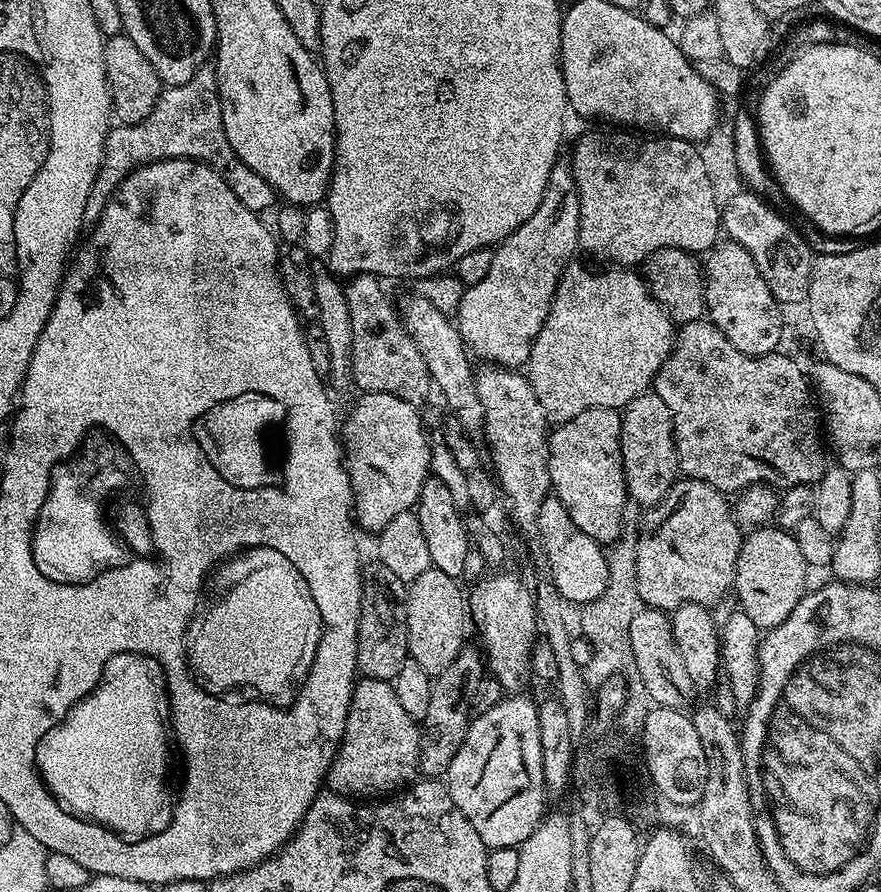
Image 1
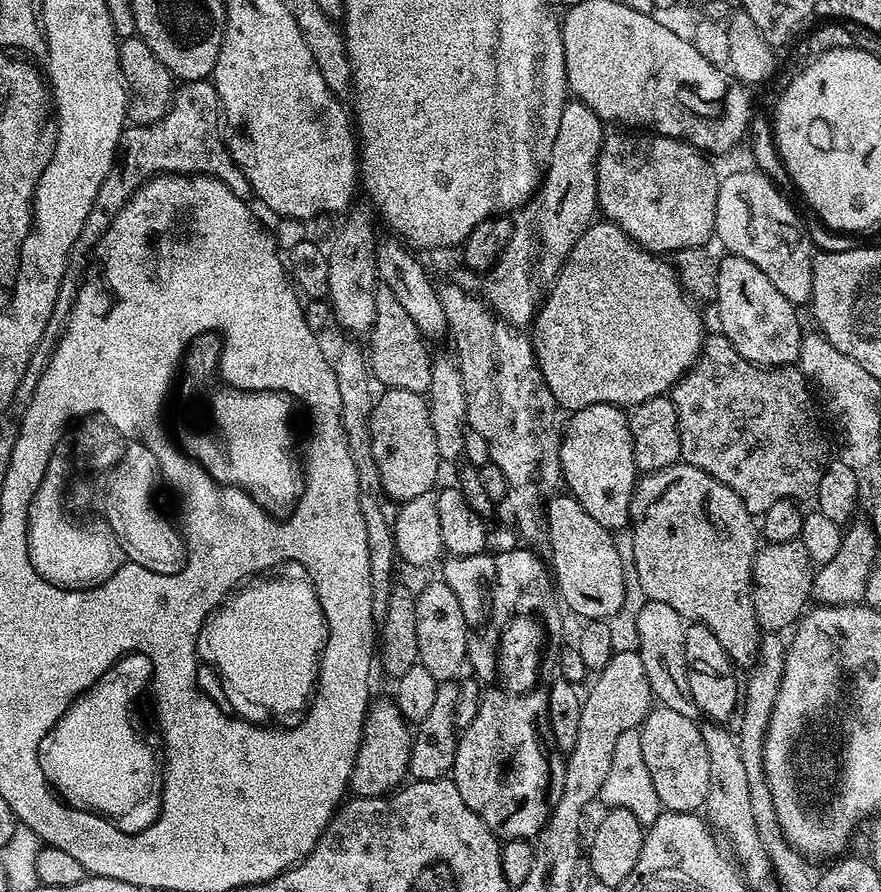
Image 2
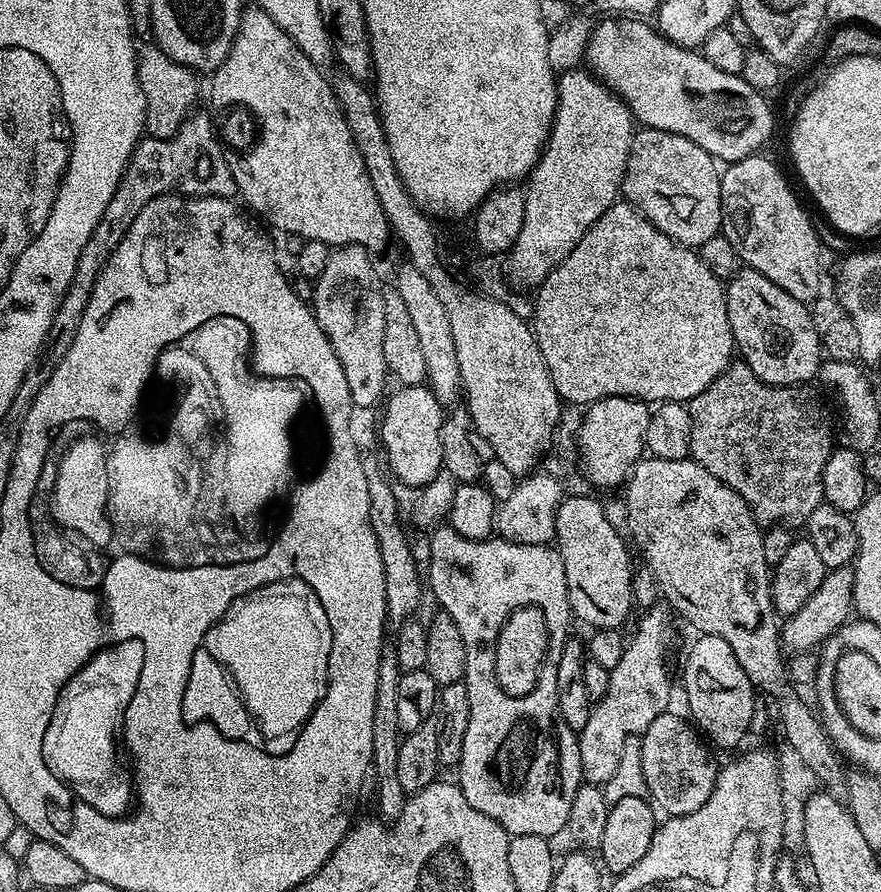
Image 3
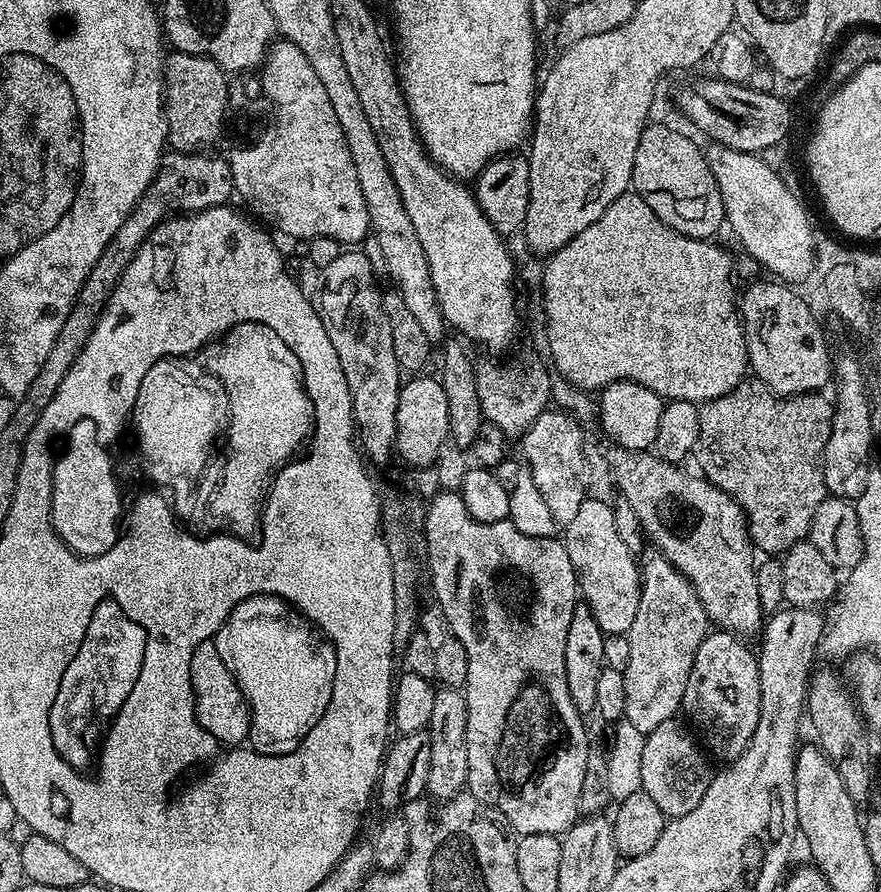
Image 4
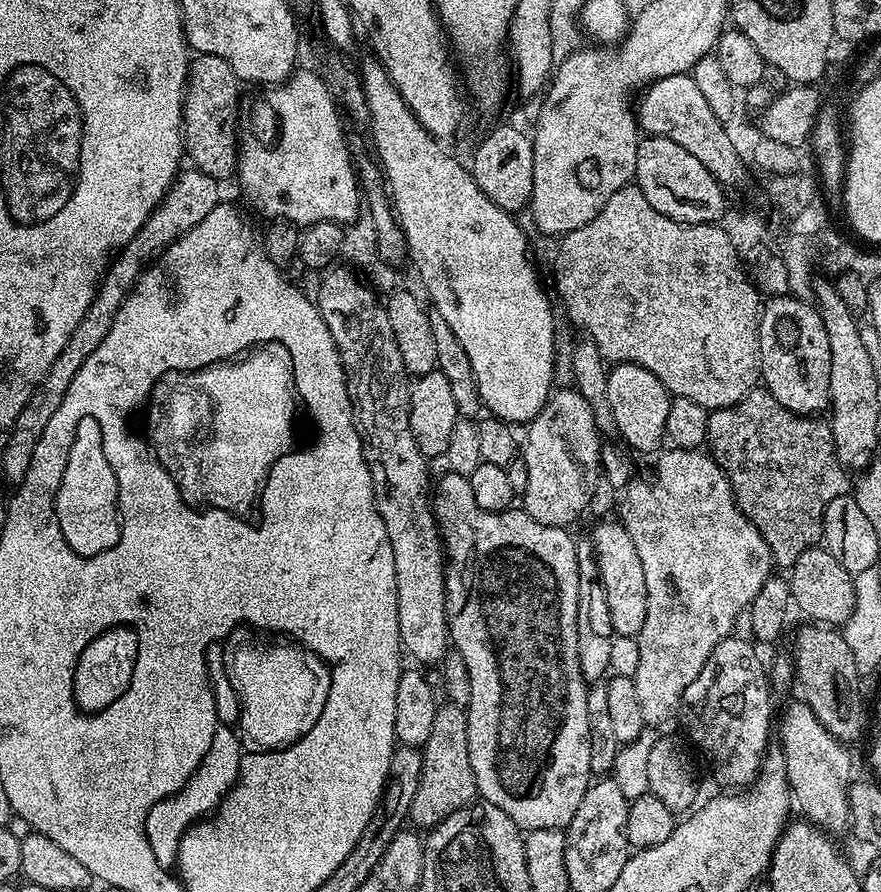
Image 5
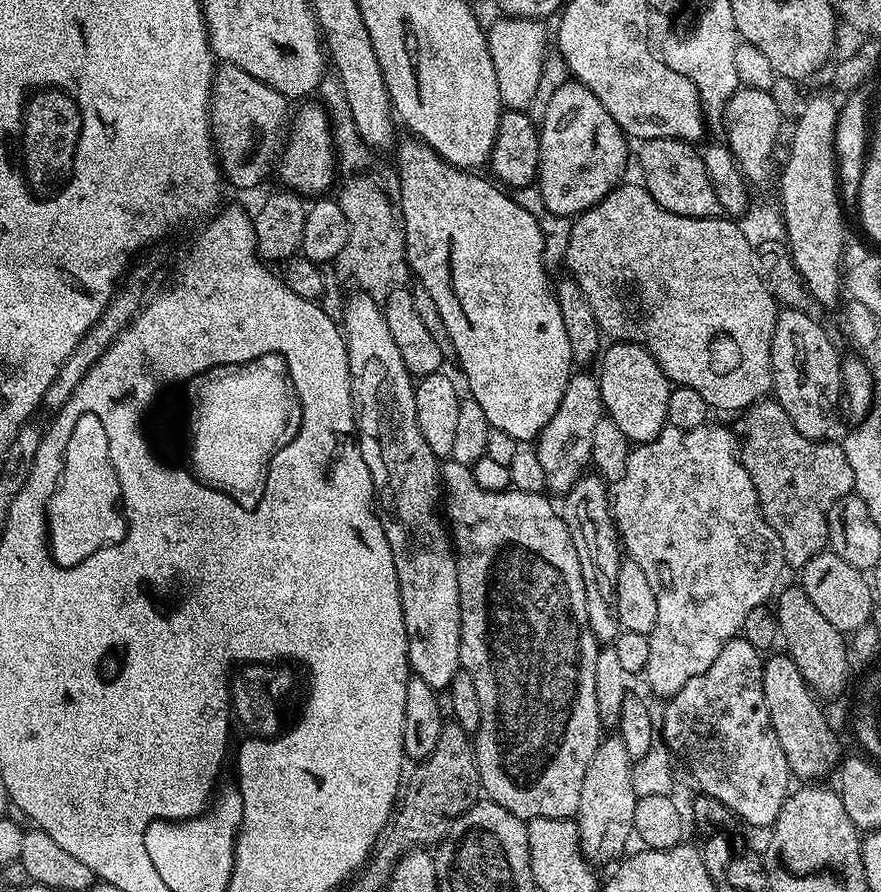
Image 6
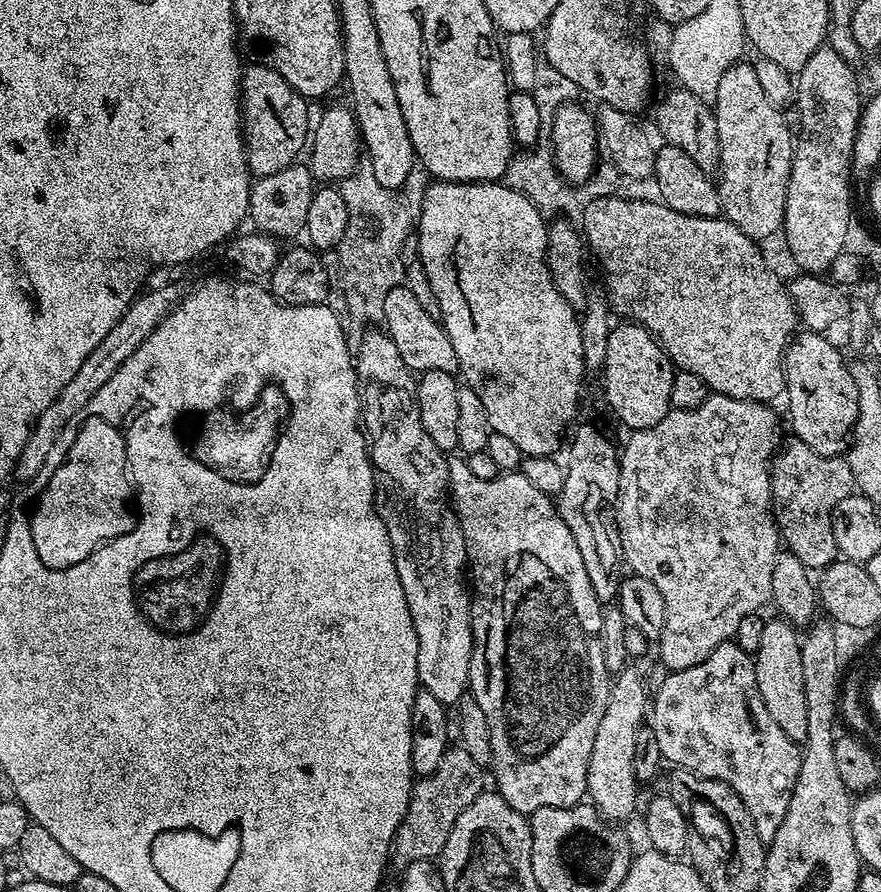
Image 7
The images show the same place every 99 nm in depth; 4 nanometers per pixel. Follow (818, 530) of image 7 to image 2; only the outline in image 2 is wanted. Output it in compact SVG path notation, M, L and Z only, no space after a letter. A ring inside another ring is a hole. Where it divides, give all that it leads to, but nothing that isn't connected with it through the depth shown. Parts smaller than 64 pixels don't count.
M715 335L707 337L700 359L670 393L678 414L680 460L730 486L753 514L763 514L779 500L800 502L803 496L811 497L828 465L830 440L820 432L802 432L802 420L810 420L810 410L818 407L809 380L796 366L761 368L759 364L751 364L724 335Z

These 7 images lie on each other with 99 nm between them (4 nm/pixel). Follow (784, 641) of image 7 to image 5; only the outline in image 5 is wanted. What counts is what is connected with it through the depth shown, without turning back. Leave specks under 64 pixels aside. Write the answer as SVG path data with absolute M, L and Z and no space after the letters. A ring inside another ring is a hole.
M796 698L788 713L778 720L779 747L784 750L784 769L788 785L792 787L794 804L804 811L803 819L829 834L837 834L849 827L848 790L852 776L852 756L845 745L806 706Z

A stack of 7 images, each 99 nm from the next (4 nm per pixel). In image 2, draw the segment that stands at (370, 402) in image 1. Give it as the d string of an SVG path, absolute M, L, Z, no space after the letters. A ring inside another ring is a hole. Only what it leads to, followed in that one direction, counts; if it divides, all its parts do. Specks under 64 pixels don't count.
M390 388L381 391L372 405L369 418L370 450L381 476L383 495L403 502L418 494L433 491L432 483L440 472L442 461L434 442L434 426L430 426L428 401L421 393Z

